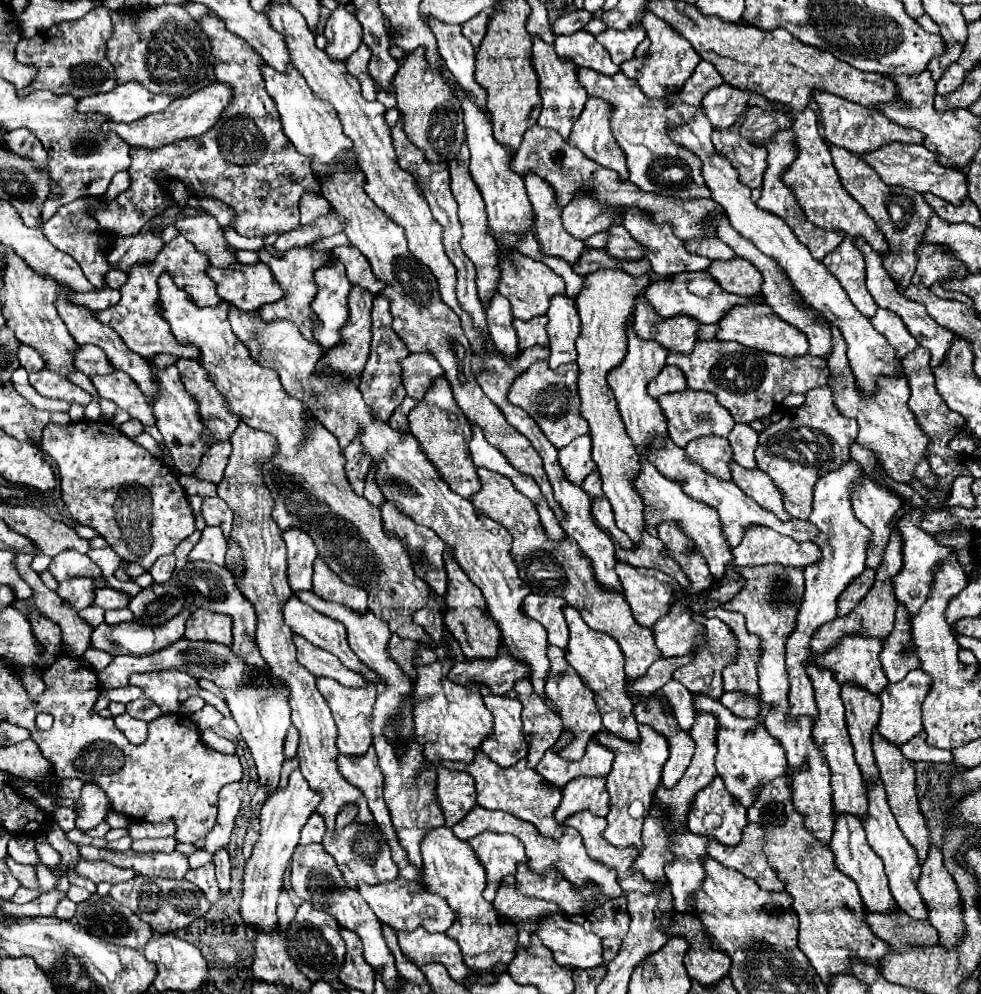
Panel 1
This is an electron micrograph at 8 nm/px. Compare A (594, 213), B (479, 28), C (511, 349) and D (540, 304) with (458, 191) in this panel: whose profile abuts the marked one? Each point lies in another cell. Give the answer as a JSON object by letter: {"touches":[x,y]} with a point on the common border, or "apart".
{"A":"apart","B":"apart","C":{"touches":[490,299]},"D":{"touches":[500,270]}}

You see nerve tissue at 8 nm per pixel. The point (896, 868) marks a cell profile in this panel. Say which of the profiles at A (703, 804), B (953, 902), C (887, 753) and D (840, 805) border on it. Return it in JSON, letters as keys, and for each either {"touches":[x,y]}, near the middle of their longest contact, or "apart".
{"A":"apart","B":{"touches":[920,894]},"C":{"touches":[897,821]},"D":{"touches":[866,799]}}

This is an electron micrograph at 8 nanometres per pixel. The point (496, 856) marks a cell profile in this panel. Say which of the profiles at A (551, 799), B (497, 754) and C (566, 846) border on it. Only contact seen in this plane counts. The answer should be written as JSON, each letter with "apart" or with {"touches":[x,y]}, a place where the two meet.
{"A":"apart","B":"apart","C":{"touches":[513,836]}}

